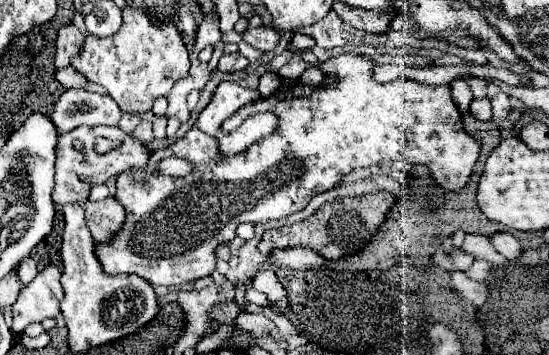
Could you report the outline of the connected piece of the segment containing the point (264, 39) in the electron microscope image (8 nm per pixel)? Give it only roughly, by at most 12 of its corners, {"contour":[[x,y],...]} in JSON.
{"contour":[[269,26],[247,28],[243,40],[263,52],[279,44]]}

